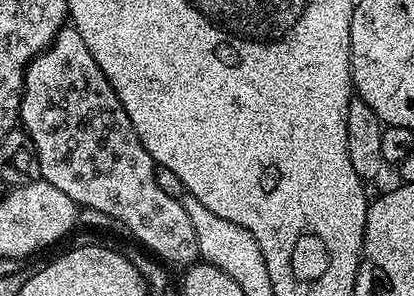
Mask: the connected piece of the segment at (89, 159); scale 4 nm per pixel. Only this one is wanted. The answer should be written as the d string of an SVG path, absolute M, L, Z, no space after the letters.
M64 27L53 39L53 43L48 49L42 49L33 60L27 62L18 124L29 135L29 139L33 139L33 147L37 151L39 160L40 178L53 183L53 187L57 187L57 191L65 191L65 195L69 195L69 199L73 199L76 206L93 211L105 211L105 215L109 215L120 226L124 225L149 252L156 253L160 257L156 258L168 266L171 264L190 267L200 260L197 235L193 232L193 223L189 219L189 215L185 215L182 200L165 195L165 191L161 191L161 187L157 187L155 160L151 158L149 151L145 151L141 139L137 139L137 131L133 131L133 123L129 123L129 115L125 115L125 107L121 107L121 99L117 99L117 91L113 91L109 79L105 79L105 71L101 71L101 67L97 67L97 59L93 59L93 55L89 55L89 47L85 47L85 39L81 39L81 35L73 27Z

